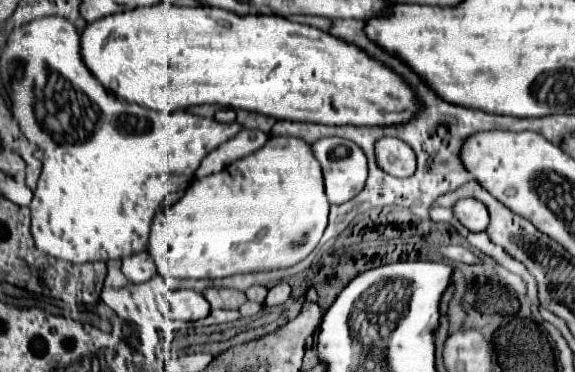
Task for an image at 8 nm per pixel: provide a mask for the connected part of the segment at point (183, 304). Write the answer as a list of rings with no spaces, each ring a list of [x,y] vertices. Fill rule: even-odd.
[[[191,290],[169,292],[167,302],[169,302],[169,316],[185,322],[195,322],[209,314],[209,302],[201,294]]]

